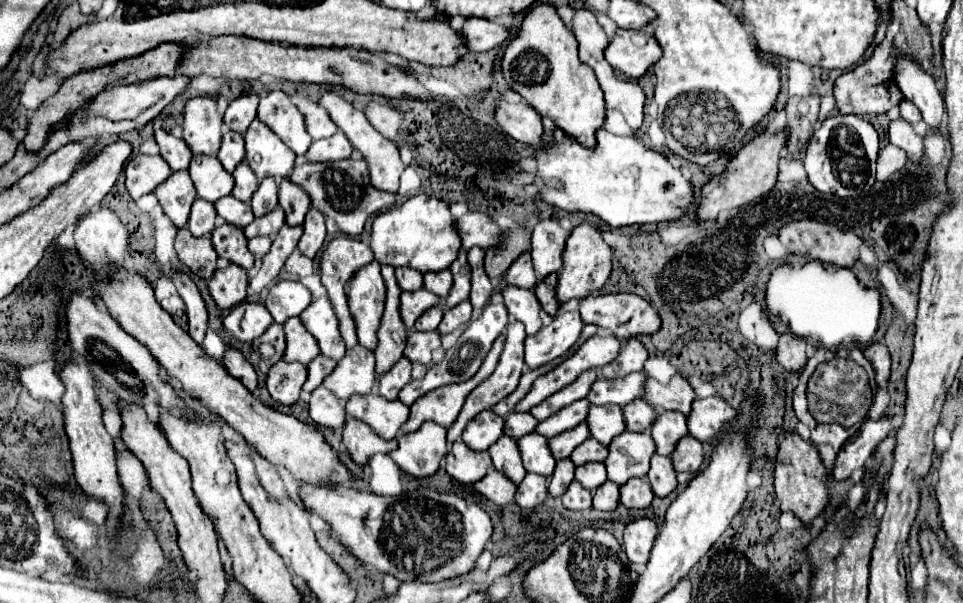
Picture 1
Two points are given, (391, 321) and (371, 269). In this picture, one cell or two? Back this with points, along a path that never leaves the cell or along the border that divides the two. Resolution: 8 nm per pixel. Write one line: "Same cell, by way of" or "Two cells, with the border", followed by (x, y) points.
Two cells, with the border (374, 351), (376, 351), (377, 348), (378, 330), (381, 326), (381, 317), (383, 316), (385, 310), (386, 299), (386, 287), (381, 273), (381, 265)

